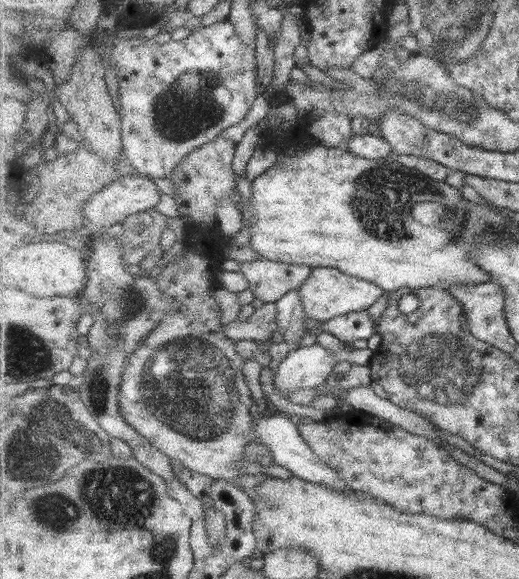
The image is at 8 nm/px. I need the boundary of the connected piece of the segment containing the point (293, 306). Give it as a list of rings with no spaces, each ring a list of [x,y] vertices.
[[[290,290],[281,300],[275,303],[277,307],[277,323],[283,330],[285,342],[290,349],[299,349],[300,340],[306,334],[306,312],[299,290]]]

